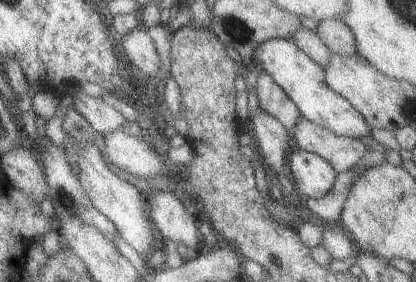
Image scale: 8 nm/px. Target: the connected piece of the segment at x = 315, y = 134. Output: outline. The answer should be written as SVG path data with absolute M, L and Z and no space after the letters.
M307 119L297 121L297 125L291 131L291 139L297 143L301 151L309 151L325 159L337 173L353 169L367 151L361 139L339 137L335 133L327 133L327 129Z

